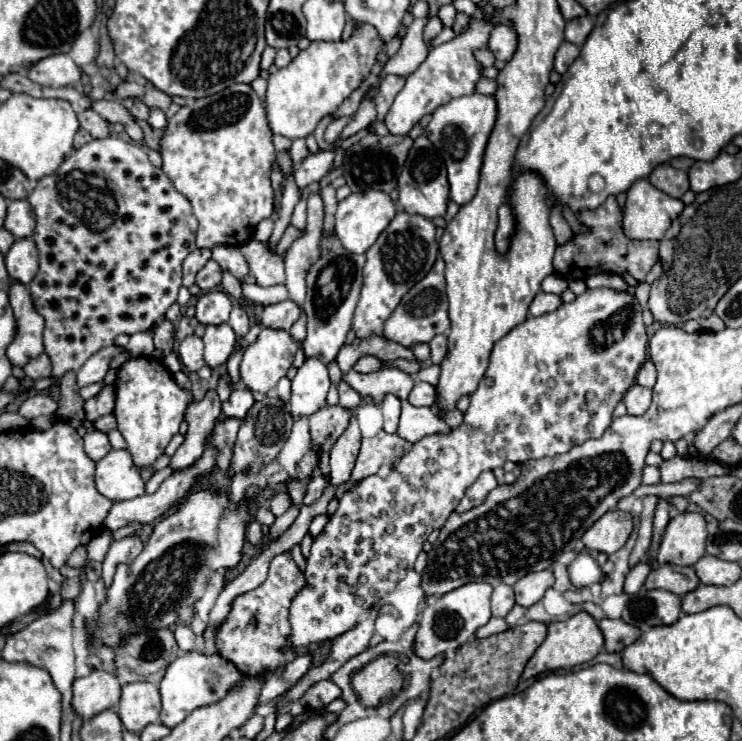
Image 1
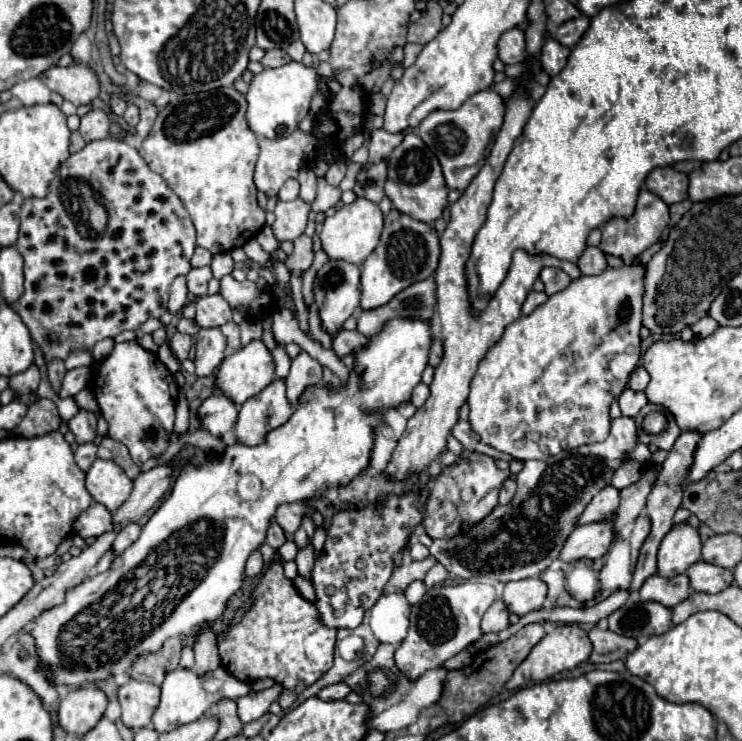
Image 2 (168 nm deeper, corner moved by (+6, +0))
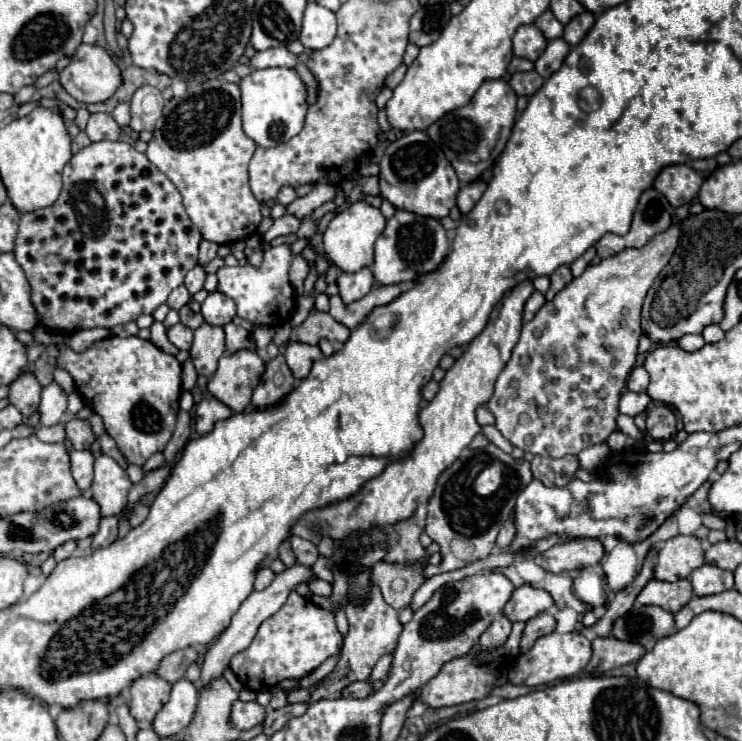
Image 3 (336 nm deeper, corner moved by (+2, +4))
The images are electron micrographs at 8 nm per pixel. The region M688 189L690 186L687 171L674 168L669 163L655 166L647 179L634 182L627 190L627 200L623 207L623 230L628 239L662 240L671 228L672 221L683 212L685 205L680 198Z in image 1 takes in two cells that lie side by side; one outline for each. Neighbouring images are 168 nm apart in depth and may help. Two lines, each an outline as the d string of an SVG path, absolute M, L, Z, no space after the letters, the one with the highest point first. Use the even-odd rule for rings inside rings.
M669 163L655 166L647 179L658 190L673 198L680 199L690 189L687 171L674 168Z
M648 179L638 180L627 190L627 200L623 207L624 233L628 239L660 241L671 228L672 221L683 212L684 207L682 200L658 190Z

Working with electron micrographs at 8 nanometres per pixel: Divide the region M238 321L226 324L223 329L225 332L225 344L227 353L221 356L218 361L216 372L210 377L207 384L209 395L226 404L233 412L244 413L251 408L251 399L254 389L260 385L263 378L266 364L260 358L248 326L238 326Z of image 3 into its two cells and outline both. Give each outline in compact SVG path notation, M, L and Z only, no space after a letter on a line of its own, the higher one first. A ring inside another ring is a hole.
M232 321L223 327L225 332L225 344L227 353L233 353L240 349L256 351L257 347L254 343L250 328L244 325L247 327L246 330L246 328L238 326L238 323L240 322Z
M240 349L224 353L207 390L233 412L244 413L251 408L254 389L260 385L265 370L266 364L257 351Z

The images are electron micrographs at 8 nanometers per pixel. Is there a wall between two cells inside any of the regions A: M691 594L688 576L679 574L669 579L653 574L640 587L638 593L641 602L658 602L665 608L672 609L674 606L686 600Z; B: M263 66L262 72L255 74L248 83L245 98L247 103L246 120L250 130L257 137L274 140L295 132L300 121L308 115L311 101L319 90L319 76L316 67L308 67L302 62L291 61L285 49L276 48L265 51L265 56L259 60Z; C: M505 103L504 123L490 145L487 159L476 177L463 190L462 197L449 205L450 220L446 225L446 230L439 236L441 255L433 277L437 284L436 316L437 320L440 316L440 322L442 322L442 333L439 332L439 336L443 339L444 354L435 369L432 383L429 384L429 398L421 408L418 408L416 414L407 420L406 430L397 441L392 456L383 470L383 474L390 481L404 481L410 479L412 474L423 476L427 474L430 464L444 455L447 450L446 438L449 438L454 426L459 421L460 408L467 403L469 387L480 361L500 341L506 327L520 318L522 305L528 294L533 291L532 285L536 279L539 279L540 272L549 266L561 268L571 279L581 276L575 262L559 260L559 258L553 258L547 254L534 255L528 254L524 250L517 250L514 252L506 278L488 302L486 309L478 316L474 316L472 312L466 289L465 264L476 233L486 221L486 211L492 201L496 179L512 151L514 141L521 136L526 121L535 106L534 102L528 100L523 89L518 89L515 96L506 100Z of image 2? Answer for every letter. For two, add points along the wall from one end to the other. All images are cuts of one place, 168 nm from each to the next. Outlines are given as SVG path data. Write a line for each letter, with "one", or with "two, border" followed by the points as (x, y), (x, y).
A: one
B: two, border (291, 61), (275, 67), (263, 68)
C: one

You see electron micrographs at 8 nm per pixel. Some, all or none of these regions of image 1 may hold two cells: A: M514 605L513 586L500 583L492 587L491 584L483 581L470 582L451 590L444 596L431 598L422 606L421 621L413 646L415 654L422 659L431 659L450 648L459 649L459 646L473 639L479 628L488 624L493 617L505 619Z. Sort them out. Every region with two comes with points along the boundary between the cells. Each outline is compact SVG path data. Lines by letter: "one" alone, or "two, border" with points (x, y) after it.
A: two, border (493, 587), (490, 594), (492, 617)

